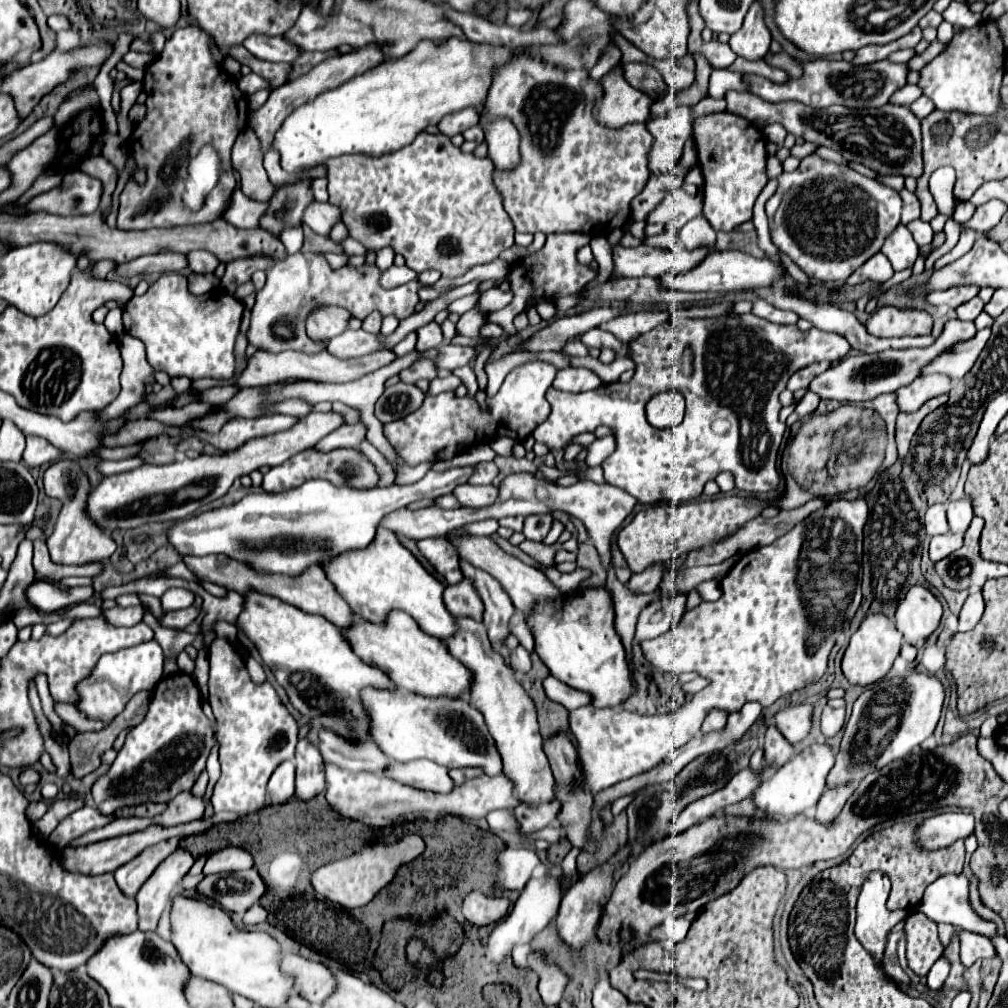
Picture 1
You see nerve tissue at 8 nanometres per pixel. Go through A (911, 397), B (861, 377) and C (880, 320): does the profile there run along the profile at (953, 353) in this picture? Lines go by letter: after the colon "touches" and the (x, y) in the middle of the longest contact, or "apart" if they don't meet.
A: touches (939, 373)
B: touches (947, 349)
C: apart

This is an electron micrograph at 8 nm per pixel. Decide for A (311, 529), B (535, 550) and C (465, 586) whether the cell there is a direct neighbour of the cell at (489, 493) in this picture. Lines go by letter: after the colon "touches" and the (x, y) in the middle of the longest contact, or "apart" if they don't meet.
A: touches (459, 485)
B: apart
C: apart

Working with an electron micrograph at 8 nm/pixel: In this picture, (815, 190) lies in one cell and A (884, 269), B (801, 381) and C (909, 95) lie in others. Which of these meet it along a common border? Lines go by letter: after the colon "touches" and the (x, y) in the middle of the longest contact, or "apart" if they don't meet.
A: touches (861, 265)
B: apart
C: apart

